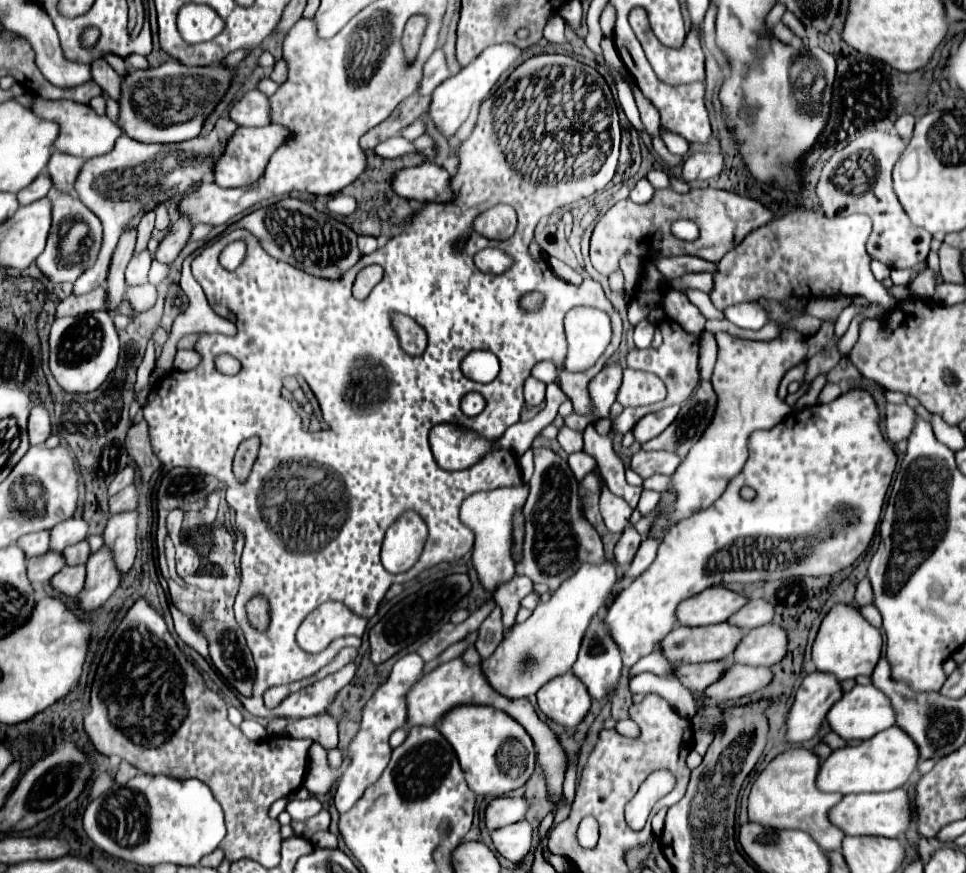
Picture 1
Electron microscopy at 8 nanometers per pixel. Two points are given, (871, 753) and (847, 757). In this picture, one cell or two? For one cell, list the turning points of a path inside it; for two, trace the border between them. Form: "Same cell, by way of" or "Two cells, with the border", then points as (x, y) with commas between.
Same cell, by way of (859, 750)

